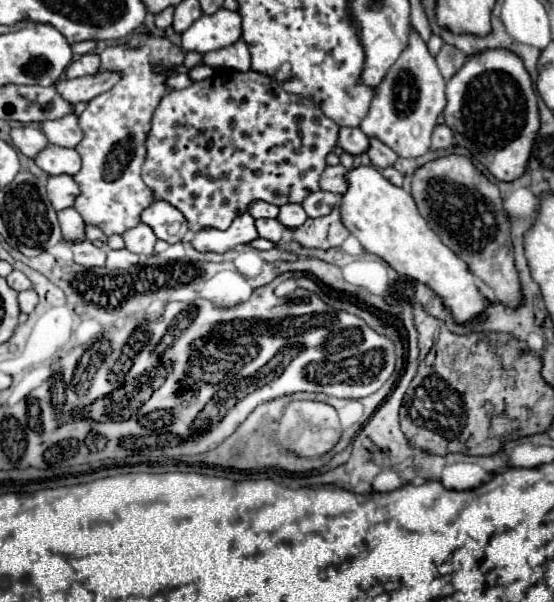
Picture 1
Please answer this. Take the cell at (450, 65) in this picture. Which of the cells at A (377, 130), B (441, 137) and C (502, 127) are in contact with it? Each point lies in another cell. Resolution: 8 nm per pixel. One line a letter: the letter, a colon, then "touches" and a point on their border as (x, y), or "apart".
A: touches (438, 69)
B: apart
C: touches (457, 70)

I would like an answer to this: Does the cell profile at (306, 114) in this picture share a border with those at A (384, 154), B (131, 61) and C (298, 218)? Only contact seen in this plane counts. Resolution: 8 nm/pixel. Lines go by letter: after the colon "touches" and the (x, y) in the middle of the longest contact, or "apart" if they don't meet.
A: apart
B: touches (145, 148)
C: touches (291, 202)

